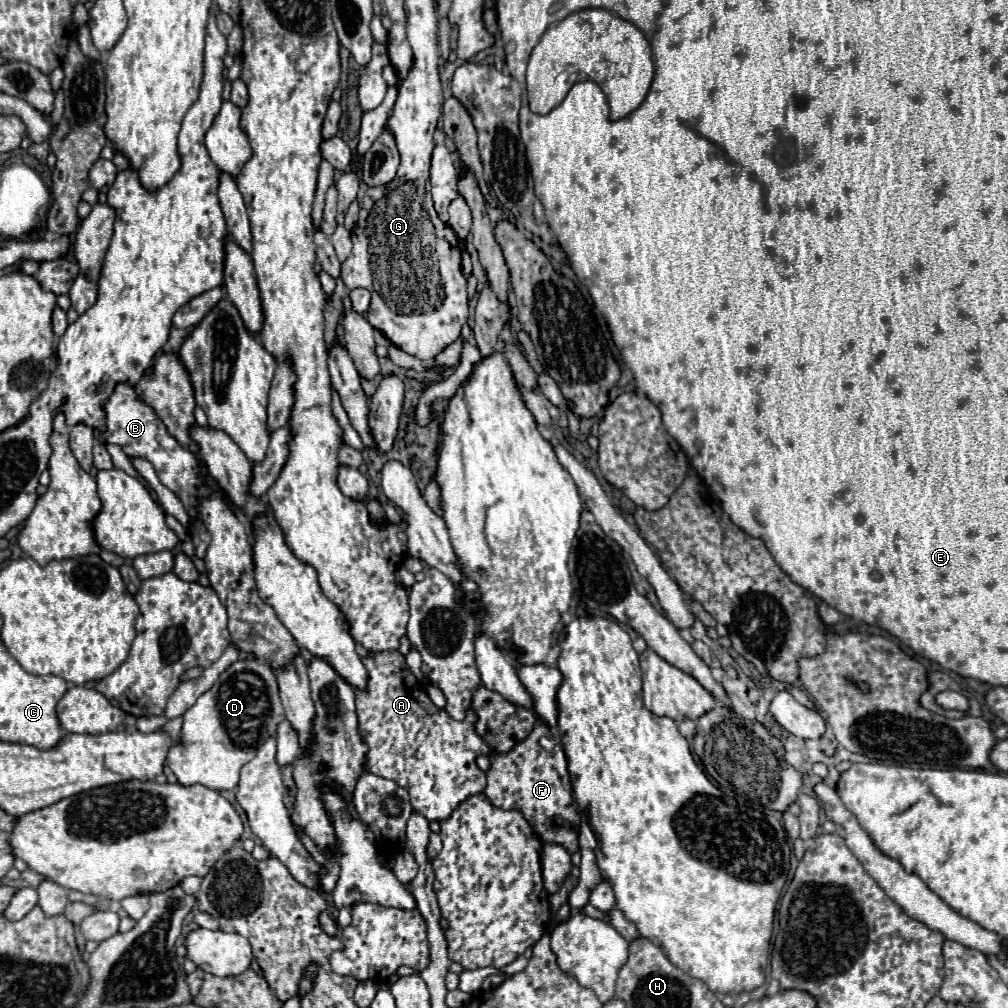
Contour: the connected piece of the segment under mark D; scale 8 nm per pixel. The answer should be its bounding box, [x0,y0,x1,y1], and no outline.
[166,659,284,791]

